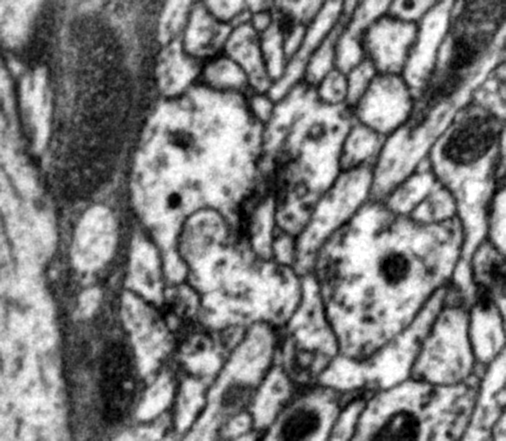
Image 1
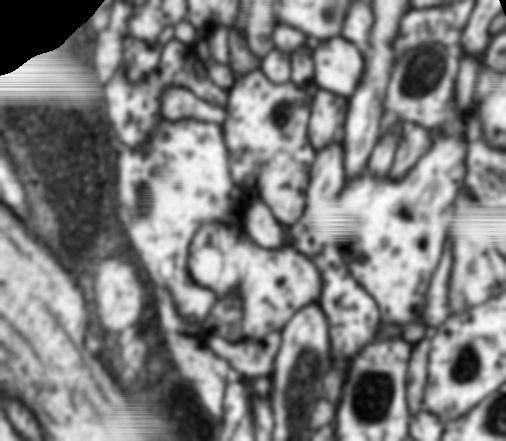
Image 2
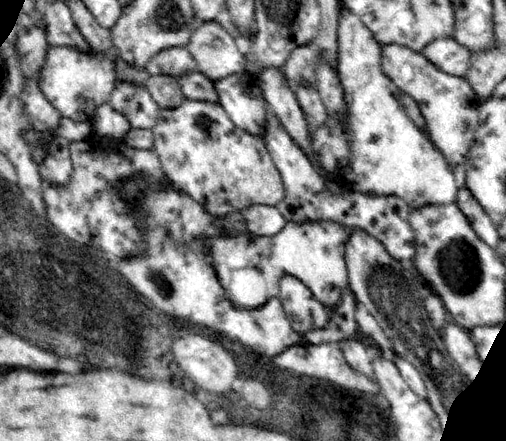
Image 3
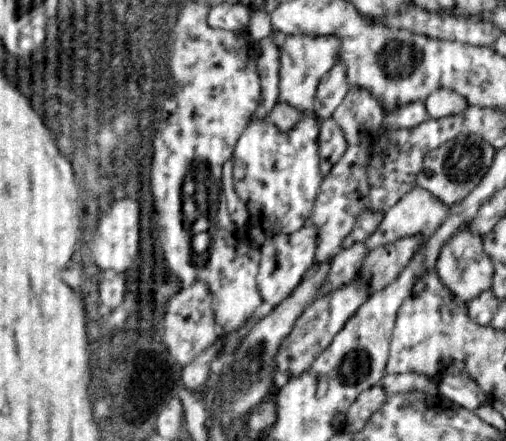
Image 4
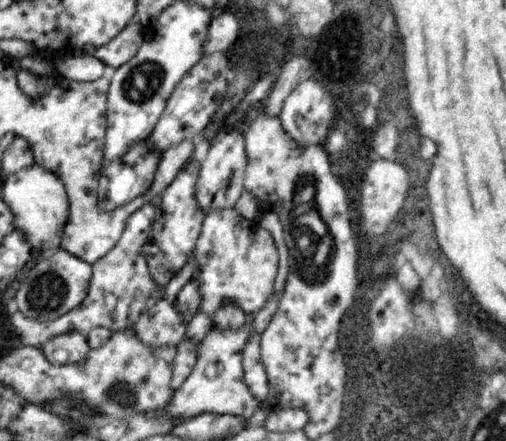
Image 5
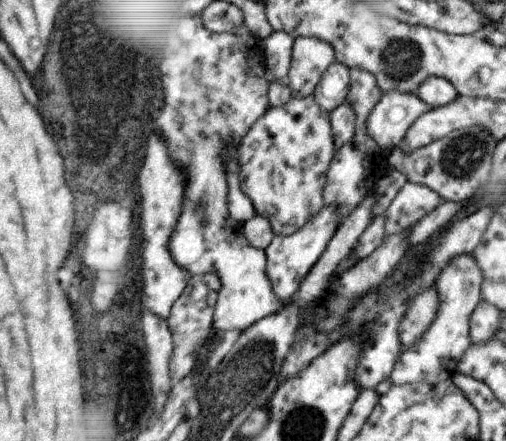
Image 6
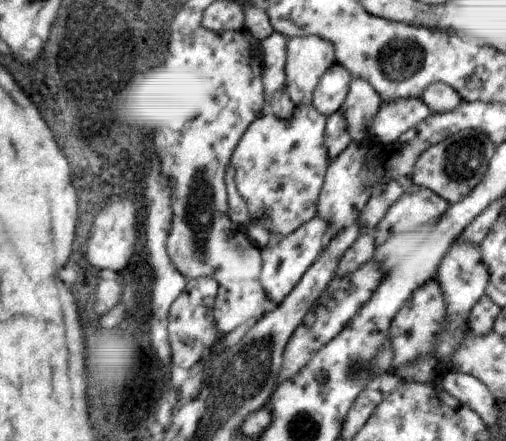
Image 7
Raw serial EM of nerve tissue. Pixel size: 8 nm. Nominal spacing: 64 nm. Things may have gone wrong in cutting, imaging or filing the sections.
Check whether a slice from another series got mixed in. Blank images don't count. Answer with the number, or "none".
none

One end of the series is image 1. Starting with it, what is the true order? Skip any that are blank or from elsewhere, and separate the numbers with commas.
1, 2, 3, 6, 7, 4, 5

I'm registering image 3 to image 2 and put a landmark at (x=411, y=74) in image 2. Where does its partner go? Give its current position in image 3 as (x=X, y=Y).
(x=270, y=6)

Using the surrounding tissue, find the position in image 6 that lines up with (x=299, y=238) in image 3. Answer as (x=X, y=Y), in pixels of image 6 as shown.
(x=257, y=269)

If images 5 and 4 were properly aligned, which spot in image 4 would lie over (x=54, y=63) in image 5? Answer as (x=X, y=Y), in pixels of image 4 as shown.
(x=439, y=393)

